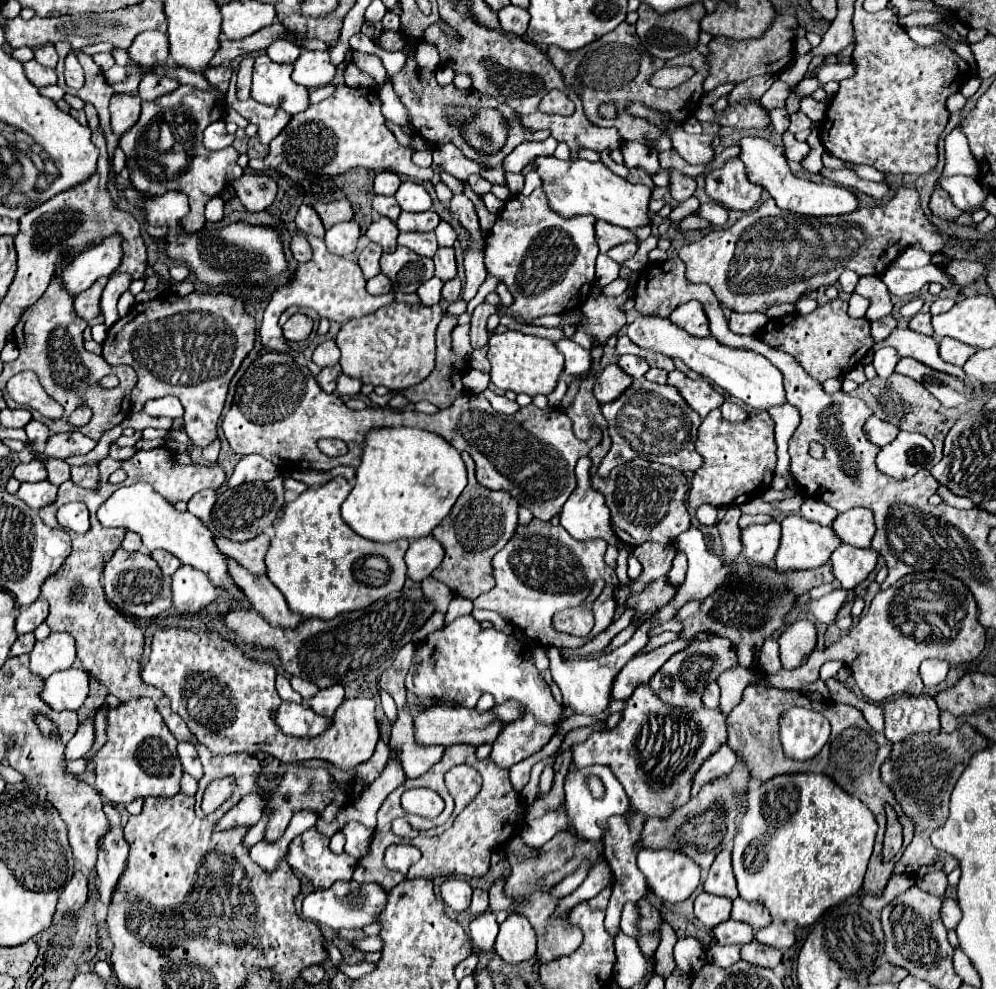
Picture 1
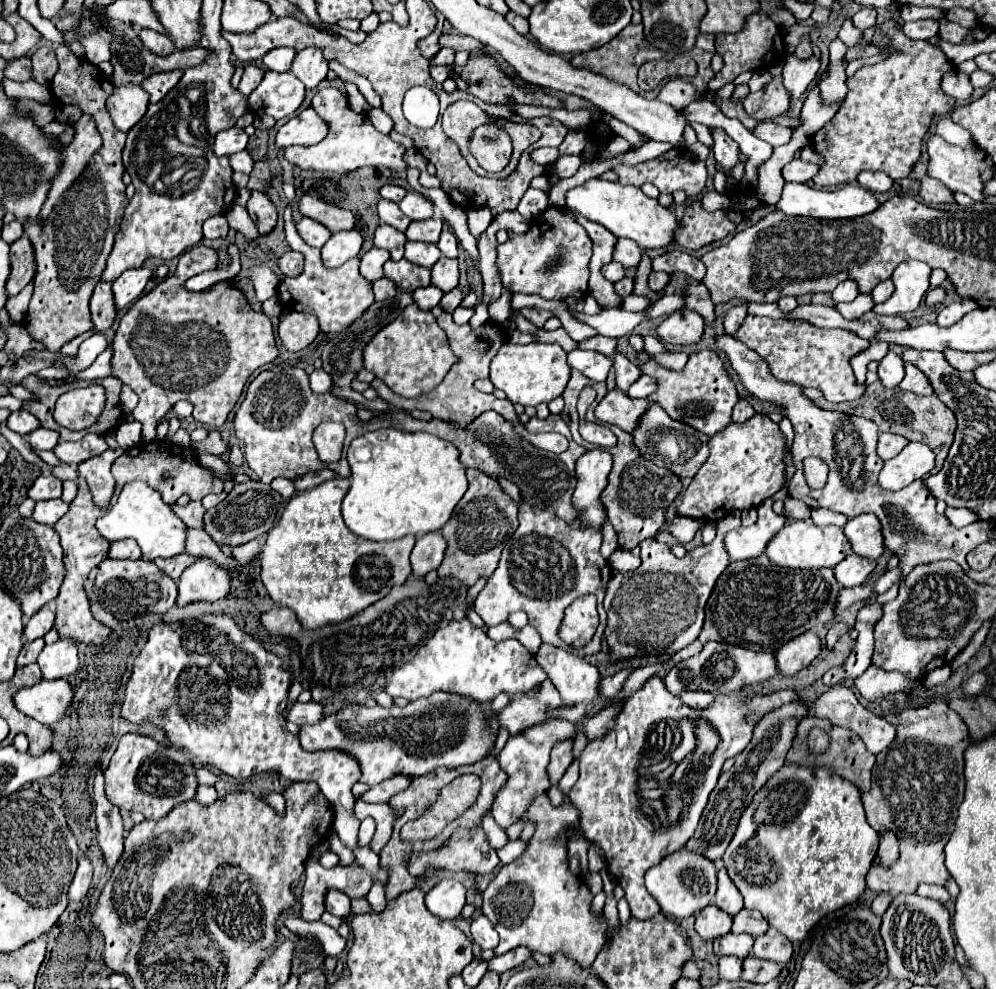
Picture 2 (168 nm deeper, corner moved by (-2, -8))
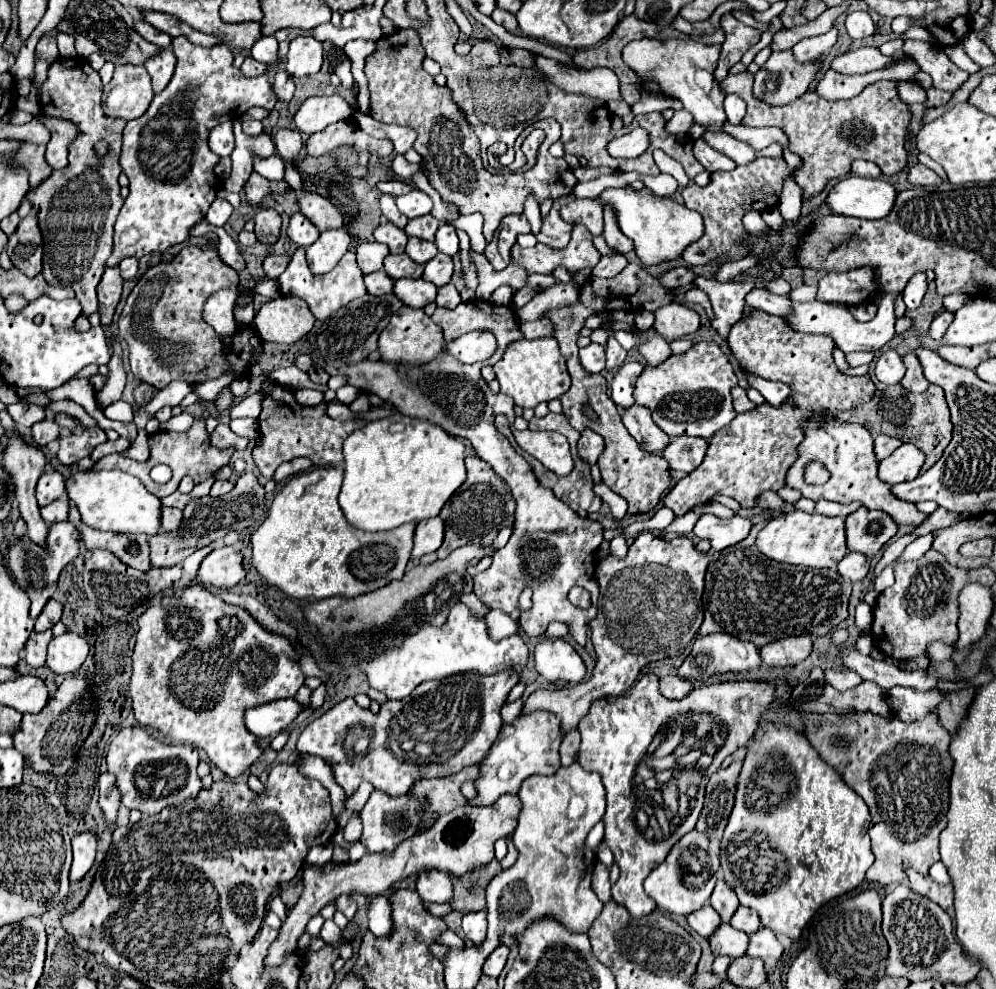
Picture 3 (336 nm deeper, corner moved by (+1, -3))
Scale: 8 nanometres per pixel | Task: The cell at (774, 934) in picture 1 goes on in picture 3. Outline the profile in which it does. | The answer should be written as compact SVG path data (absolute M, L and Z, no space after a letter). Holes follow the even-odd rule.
M760 929L760 931L750 935L750 943L748 943L746 955L752 955L752 957L758 957L758 959L766 959L766 957L780 959L782 951L784 951L784 947L778 943L774 931Z

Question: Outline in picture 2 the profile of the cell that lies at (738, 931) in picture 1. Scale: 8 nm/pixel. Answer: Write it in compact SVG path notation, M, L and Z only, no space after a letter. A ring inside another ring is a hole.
M725 934L725 936L719 936L715 940L715 954L717 956L737 956L741 960L745 960L749 954L751 954L751 948L753 948L753 936L749 934Z

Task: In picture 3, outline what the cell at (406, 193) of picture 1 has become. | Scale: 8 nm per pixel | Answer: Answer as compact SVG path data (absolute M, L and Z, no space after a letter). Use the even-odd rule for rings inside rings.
M412 189L410 193L406 195L400 195L396 197L396 203L398 203L398 209L408 217L408 219L414 219L414 217L422 217L422 215L428 215L432 211L432 201L426 193L422 193L420 189Z

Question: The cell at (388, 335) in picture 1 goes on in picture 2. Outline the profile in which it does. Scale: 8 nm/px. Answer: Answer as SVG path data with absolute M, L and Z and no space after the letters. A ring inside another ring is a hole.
M415 304L407 306L399 318L383 326L363 348L363 368L373 372L375 378L383 380L395 394L405 398L417 398L435 390L455 360L457 358L449 350L447 336L439 328L435 316L419 310Z

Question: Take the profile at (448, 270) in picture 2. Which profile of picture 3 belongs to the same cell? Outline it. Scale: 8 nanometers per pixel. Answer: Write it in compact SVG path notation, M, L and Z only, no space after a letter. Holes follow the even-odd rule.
M438 253L430 263L424 265L424 275L422 275L422 279L434 283L436 287L442 287L442 285L446 285L446 283L450 281L452 271L454 271L452 257L448 257L448 255L444 255L444 253Z

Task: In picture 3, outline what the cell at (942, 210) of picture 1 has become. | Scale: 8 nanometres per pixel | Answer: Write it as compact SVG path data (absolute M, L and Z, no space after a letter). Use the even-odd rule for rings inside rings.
M916 163L914 167L908 169L908 181L912 185L920 185L920 187L924 187L924 185L940 185L942 183L942 179L932 169L928 169L926 165L920 165L920 163Z

